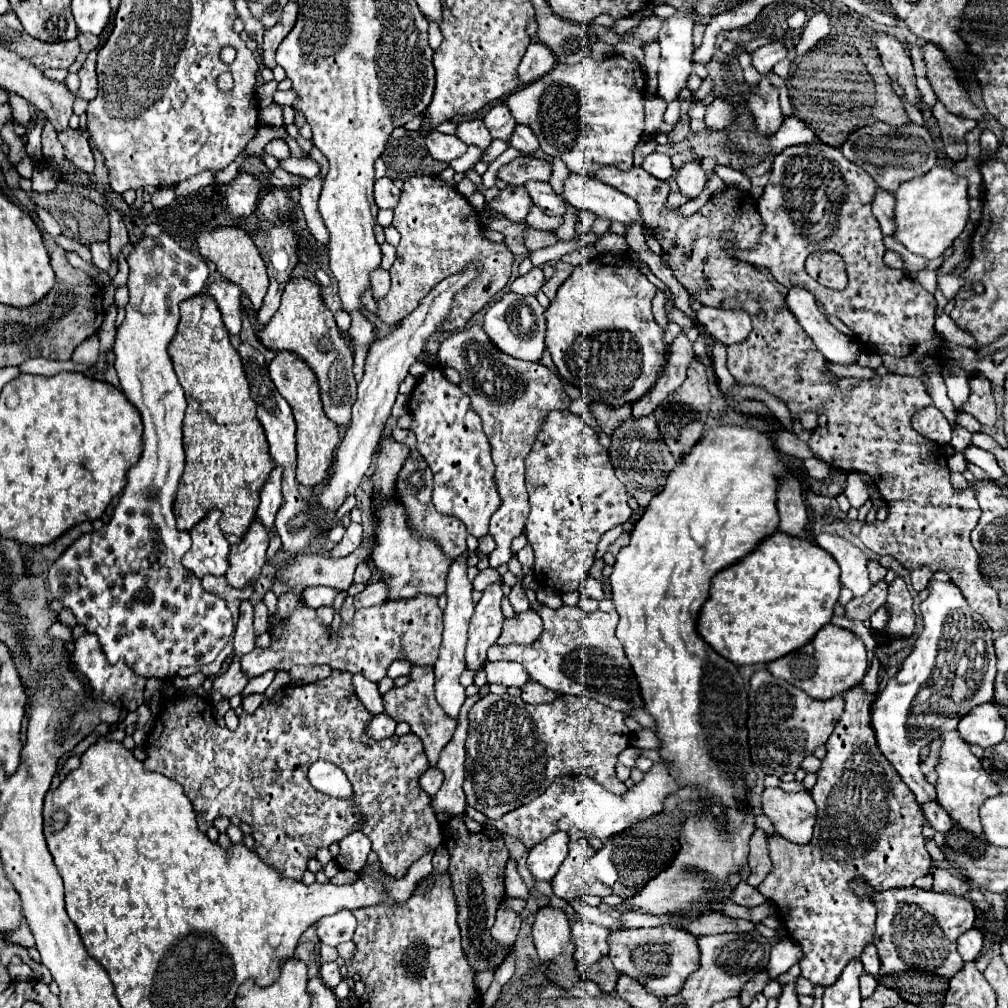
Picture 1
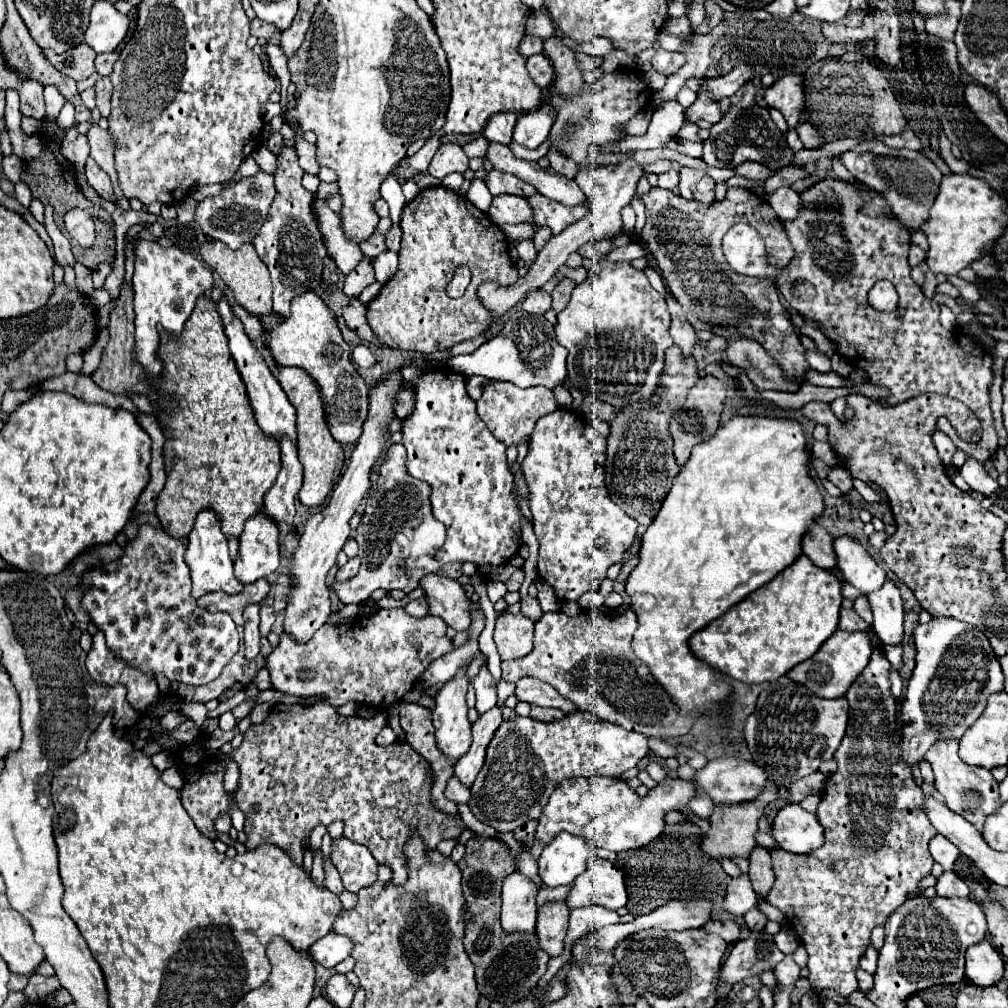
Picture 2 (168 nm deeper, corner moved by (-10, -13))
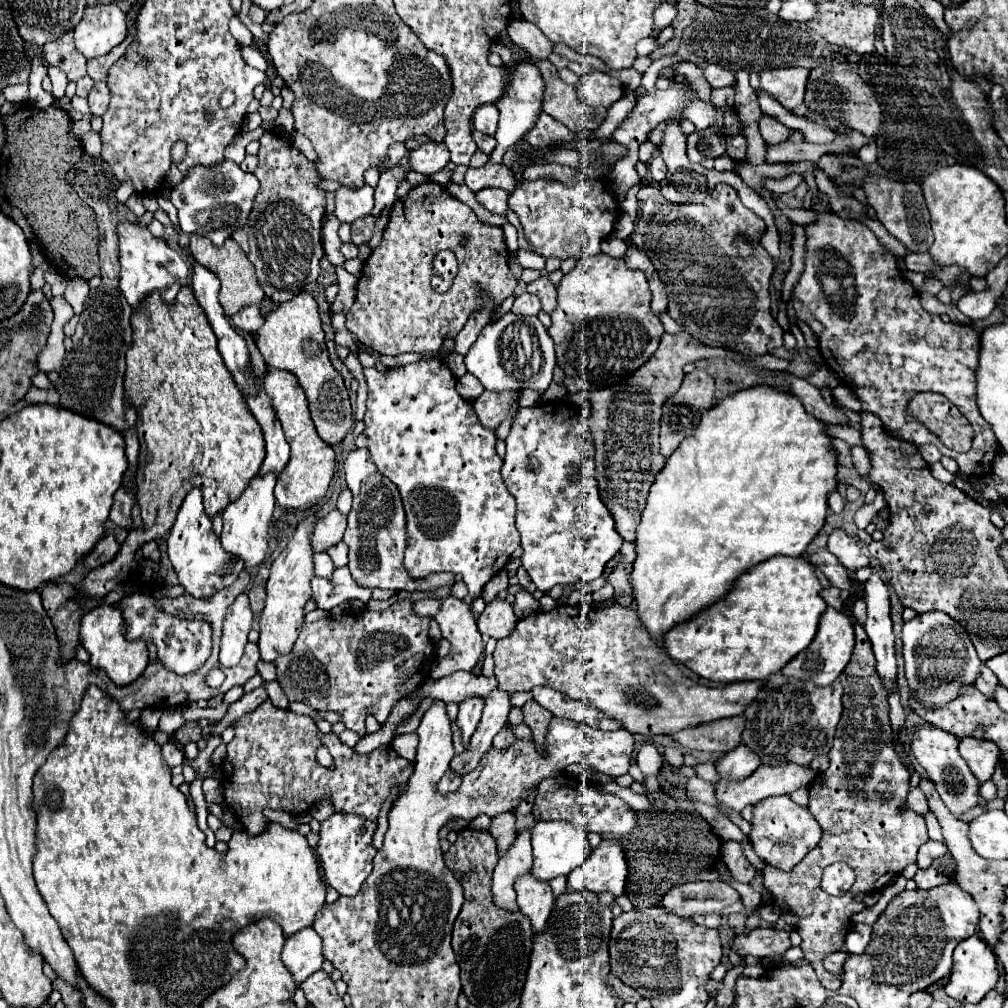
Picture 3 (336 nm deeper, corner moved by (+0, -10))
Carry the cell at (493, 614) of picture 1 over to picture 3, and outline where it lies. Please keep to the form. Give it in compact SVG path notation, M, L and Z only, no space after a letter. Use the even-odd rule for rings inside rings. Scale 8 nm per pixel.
M470 696L466 700L460 702L460 710L458 710L458 726L462 730L462 738L464 738L464 746L468 746L468 738L474 734L476 730L476 722L480 720L484 708L484 698L482 696Z

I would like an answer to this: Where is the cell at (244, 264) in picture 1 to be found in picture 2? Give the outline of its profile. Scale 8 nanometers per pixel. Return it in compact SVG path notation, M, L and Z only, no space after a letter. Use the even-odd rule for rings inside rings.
M206 241L200 247L200 257L232 289L232 297L234 297L234 301L240 307L244 307L252 315L268 315L268 313L272 313L272 283L270 283L270 273L266 269L266 265L262 263L262 259L256 255L256 249L254 249L252 243L246 243L240 249L232 251L222 241Z

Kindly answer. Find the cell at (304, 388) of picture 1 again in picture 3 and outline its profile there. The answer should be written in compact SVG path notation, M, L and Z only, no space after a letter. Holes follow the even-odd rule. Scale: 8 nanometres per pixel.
M284 370L268 372L266 378L262 380L262 386L264 386L264 392L272 398L274 410L284 428L286 440L292 448L290 462L284 468L284 474L276 482L276 502L286 510L308 510L324 498L324 494L330 486L330 480L334 476L334 466L336 466L334 450L330 448L330 444L326 444L322 438L318 438L318 432L310 418L306 394L300 388L294 374L284 372Z

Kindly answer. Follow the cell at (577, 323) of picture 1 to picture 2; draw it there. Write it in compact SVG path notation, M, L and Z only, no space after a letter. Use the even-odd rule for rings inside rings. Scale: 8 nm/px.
M598 261L584 283L576 285L570 303L558 313L556 341L568 349L568 381L582 393L592 393L600 401L614 405L616 409L650 397L656 389L658 377L664 371L664 351L674 343L670 333L670 313L664 297L652 289L644 271L634 269L628 261Z

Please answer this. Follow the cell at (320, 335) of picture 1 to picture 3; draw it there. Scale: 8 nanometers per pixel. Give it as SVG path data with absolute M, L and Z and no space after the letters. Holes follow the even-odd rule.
M300 292L292 300L282 302L274 312L270 312L262 328L256 332L256 342L260 354L264 356L270 368L288 370L298 378L300 386L306 392L310 414L320 438L330 446L342 442L344 436L354 428L350 396L344 386L344 378L330 362L328 348L324 342L322 320L318 314L318 304L312 298L312 294Z

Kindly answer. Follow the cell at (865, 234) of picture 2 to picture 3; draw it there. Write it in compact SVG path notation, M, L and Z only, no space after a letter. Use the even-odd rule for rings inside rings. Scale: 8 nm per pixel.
M816 212L816 222L810 222L804 226L806 230L806 254L804 254L804 270L798 278L798 284L794 286L794 292L790 296L790 304L794 306L794 312L798 320L808 324L812 332L818 336L818 346L822 352L824 362L838 374L838 378L856 394L856 398L862 404L862 410L878 414L884 422L884 426L904 438L912 440L914 444L934 444L942 455L954 458L960 466L960 472L970 476L986 476L992 470L992 460L998 454L998 444L992 434L992 428L988 422L980 416L978 404L976 404L976 368L978 368L978 352L980 352L980 340L978 334L972 330L972 326L966 324L944 324L940 316L934 316L926 312L920 304L918 292L904 282L902 270L898 268L894 254L880 244L880 240L874 236L874 232L864 226L860 220L852 218L840 218L834 212L820 214ZM932 390L946 394L946 398L952 400L960 408L960 412L968 418L972 424L976 436L974 436L974 448L966 454L958 454L947 448L938 440L934 432L930 432L920 422L912 420L904 410L912 394Z

